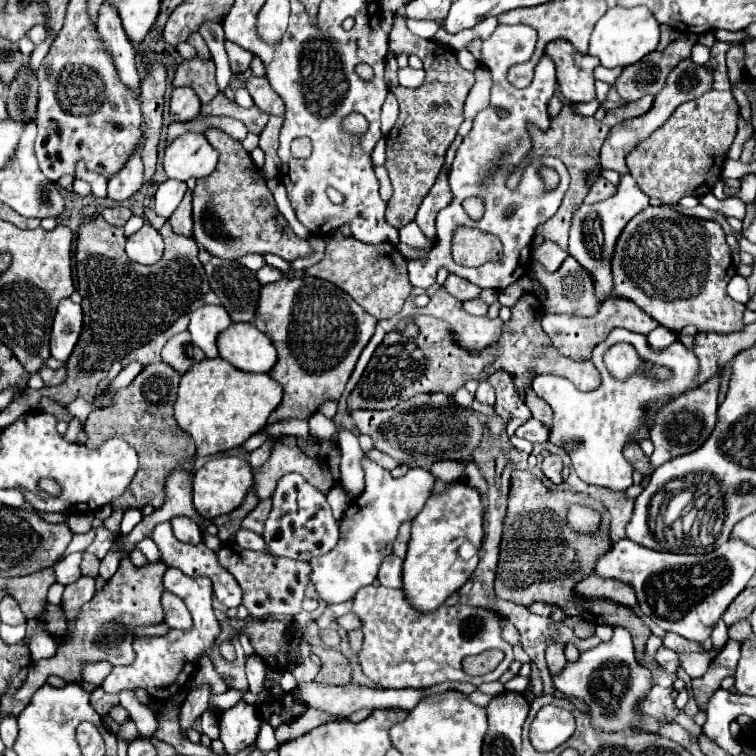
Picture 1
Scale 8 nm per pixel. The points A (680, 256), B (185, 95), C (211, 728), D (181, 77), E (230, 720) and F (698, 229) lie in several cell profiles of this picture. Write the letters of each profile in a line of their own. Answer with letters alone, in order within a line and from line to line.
A F
B
C
D
E

